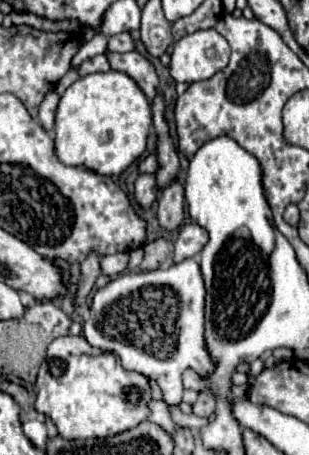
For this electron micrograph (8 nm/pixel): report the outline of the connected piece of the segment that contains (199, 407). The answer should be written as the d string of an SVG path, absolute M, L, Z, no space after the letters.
M200 394L198 400L196 400L196 404L194 404L194 414L208 418L210 414L214 414L214 410L216 410L214 398L210 394Z

